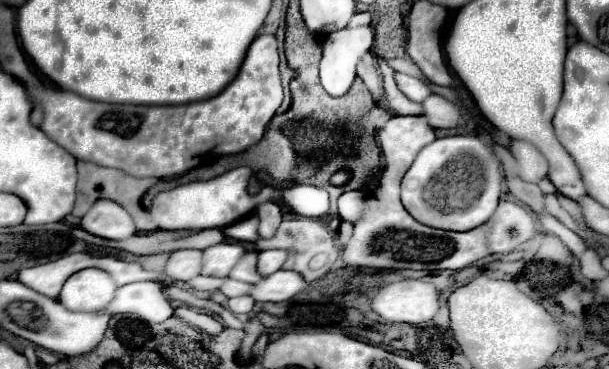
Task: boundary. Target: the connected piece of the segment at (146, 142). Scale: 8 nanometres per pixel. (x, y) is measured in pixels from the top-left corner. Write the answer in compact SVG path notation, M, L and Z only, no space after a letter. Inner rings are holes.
M258 35L252 45L248 47L246 59L240 67L240 73L236 79L216 97L188 103L188 105L162 105L162 107L150 107L150 105L110 105L110 103L98 103L84 99L72 91L56 89L56 87L44 87L40 91L28 91L28 97L32 105L44 107L44 123L42 131L54 139L58 145L62 145L66 151L70 151L76 159L88 159L92 163L122 169L134 177L160 177L170 179L184 175L186 171L206 163L208 159L220 157L220 155L232 155L242 153L244 149L256 145L262 141L266 133L266 125L278 111L282 103L282 83L280 83L280 57L276 49L276 37L274 35ZM130 121L138 121L136 131L130 133Z

